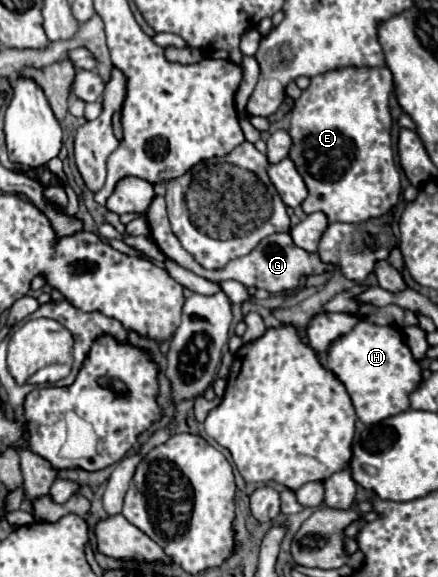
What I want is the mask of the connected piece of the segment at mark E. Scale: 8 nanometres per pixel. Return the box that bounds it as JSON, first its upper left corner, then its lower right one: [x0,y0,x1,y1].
[290,68,400,224]

